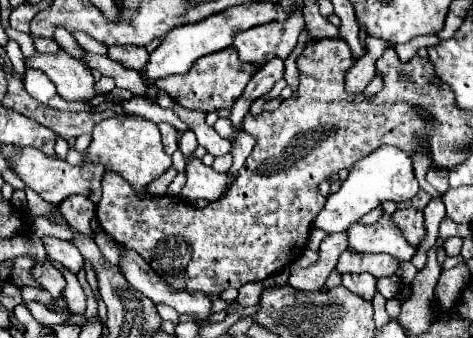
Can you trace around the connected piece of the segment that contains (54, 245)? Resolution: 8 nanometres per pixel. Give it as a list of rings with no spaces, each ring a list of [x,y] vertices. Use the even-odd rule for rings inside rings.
[[[44,238],[42,242],[46,246],[48,256],[54,258],[56,262],[60,262],[72,274],[78,274],[84,268],[84,258],[80,256],[78,248],[72,242],[64,242],[58,238]]]

